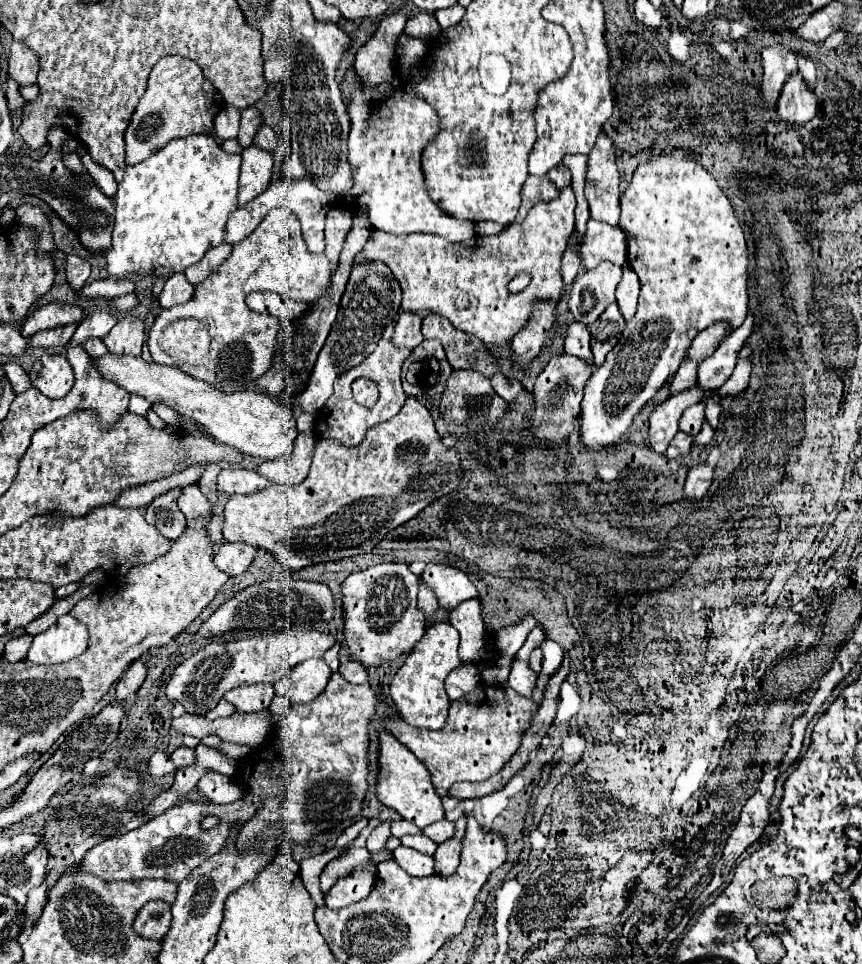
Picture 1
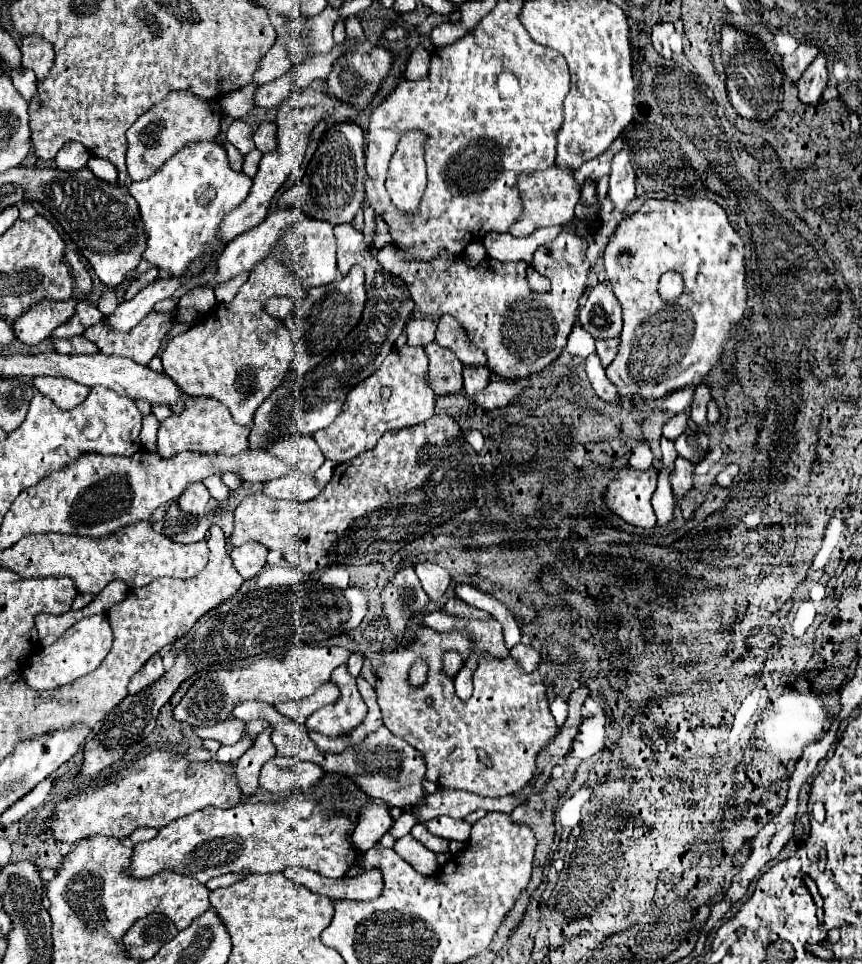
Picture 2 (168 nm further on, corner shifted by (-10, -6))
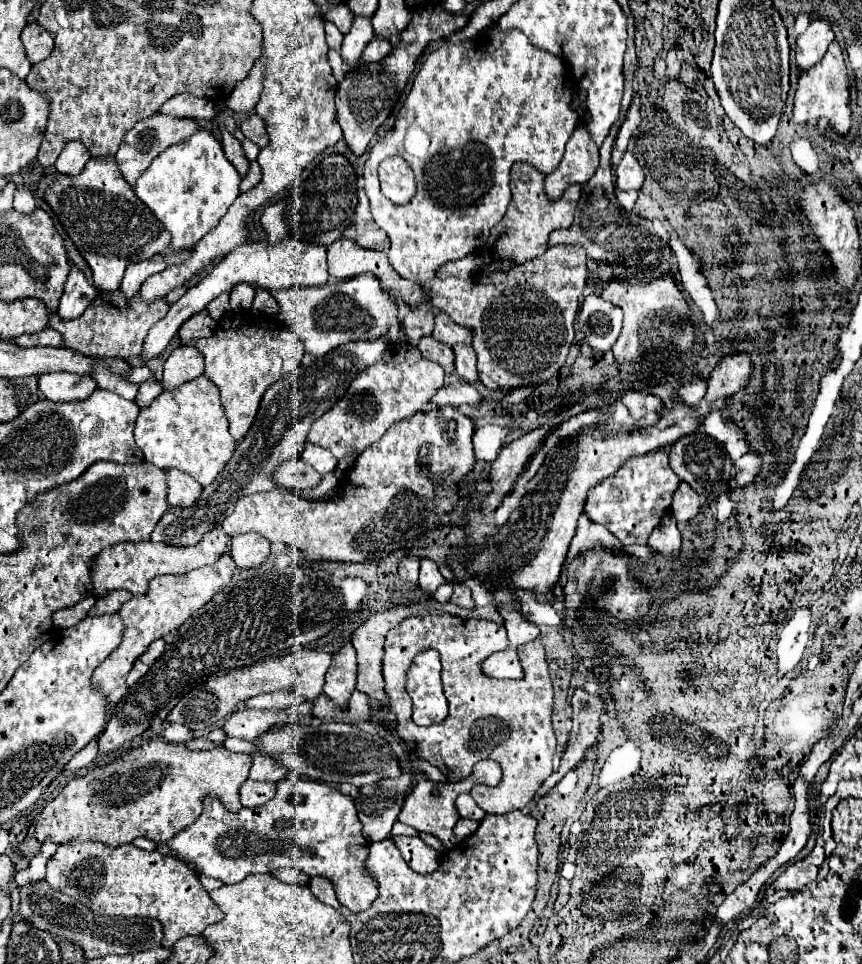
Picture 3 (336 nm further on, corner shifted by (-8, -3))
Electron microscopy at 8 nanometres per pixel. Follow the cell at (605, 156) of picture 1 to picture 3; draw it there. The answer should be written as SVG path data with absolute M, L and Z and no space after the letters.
M624 152L624 158L616 166L616 186L620 190L640 190L644 184L644 172L632 152Z

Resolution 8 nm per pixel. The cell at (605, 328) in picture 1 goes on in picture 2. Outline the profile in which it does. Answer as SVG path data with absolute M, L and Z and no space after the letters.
M614 337L614 339L598 339L596 341L596 353L602 359L602 365L604 367L608 367L612 363L612 359L614 359L614 355L618 351L618 339L620 337Z

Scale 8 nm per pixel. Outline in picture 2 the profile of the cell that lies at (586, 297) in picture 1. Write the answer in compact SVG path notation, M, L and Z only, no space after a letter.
M598 283L588 291L586 303L580 307L580 323L594 339L620 335L622 307L606 283Z

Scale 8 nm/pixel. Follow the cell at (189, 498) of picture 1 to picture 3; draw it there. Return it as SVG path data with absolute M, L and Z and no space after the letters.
M180 470L166 472L166 486L168 486L168 504L174 508L192 506L200 498L200 490L202 490L202 486L192 476Z

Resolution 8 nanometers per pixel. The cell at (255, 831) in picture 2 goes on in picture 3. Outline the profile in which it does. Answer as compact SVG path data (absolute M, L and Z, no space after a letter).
M286 776L282 782L278 782L276 796L272 800L268 800L264 806L242 808L238 814L226 812L218 798L207 796L203 801L202 816L196 820L196 824L182 830L166 844L174 852L178 852L180 860L192 862L198 872L218 878L224 884L242 882L250 874L266 874L278 868L298 868L308 876L328 878L336 890L338 902L352 912L368 910L372 906L372 900L376 900L378 896L378 884L366 868L368 840L362 836L362 824L358 820L354 800L350 796L344 796L334 786L300 776Z

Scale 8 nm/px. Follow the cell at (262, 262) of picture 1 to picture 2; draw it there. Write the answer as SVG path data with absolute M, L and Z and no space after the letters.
M294 223L294 227L286 227L282 239L278 239L268 259L262 259L262 263L250 271L250 277L240 287L238 295L230 303L222 303L212 313L204 315L204 321L198 321L188 331L172 337L162 353L164 371L188 395L214 397L222 401L230 409L232 419L240 425L252 421L256 409L280 385L292 361L292 337L282 321L264 311L264 303L274 295L306 295L308 289L294 281L290 267L282 263L286 255L290 255L290 259L300 255L302 247L304 239L298 223Z

